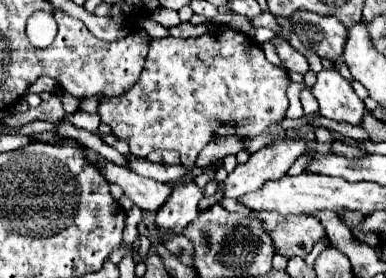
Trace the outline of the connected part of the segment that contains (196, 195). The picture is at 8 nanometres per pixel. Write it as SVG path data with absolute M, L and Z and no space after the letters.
M185 180L185 182L177 182L171 188L171 194L167 198L167 202L157 210L157 228L159 230L173 230L173 232L181 232L189 222L193 222L197 218L197 204L201 200L203 192L197 188L195 180Z

